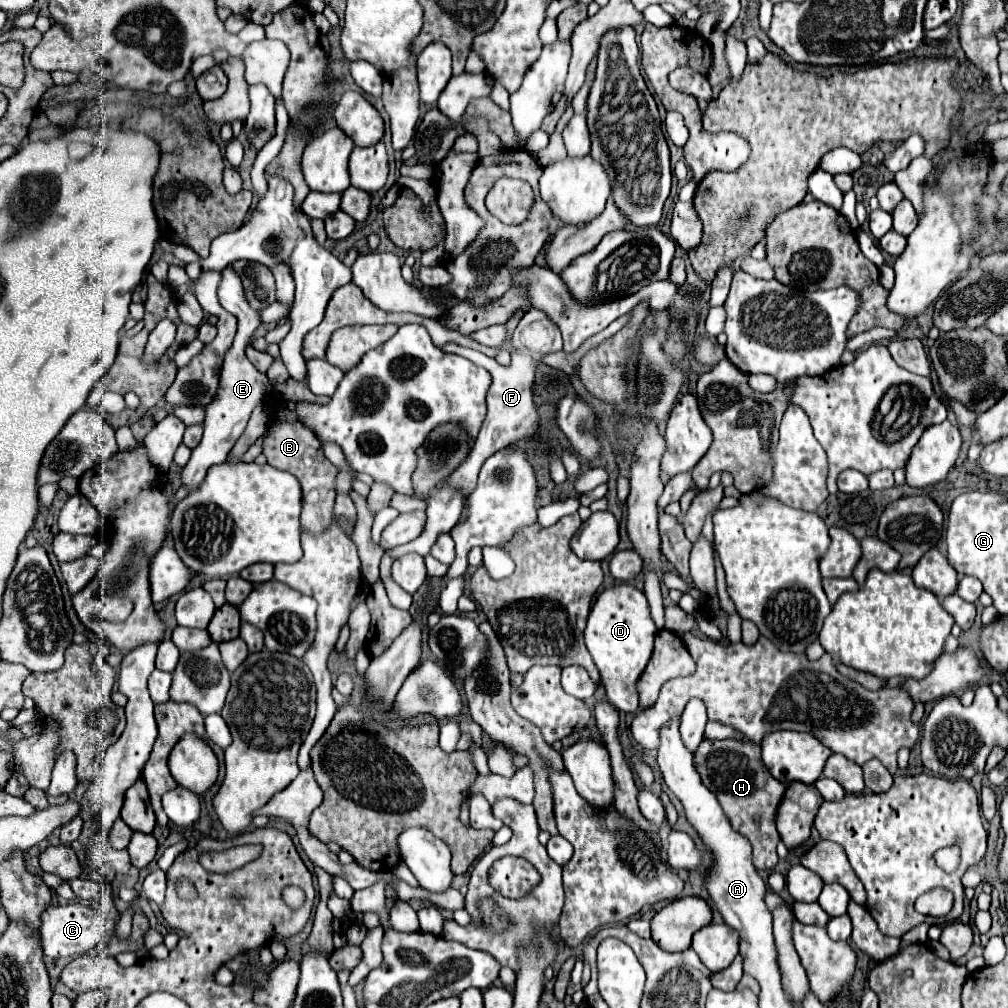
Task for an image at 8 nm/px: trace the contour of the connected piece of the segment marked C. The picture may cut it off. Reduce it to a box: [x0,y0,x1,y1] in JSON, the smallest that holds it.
[42,902,104,958]

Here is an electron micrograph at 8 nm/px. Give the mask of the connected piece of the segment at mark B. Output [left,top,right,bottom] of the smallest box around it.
[264,422,338,536]

